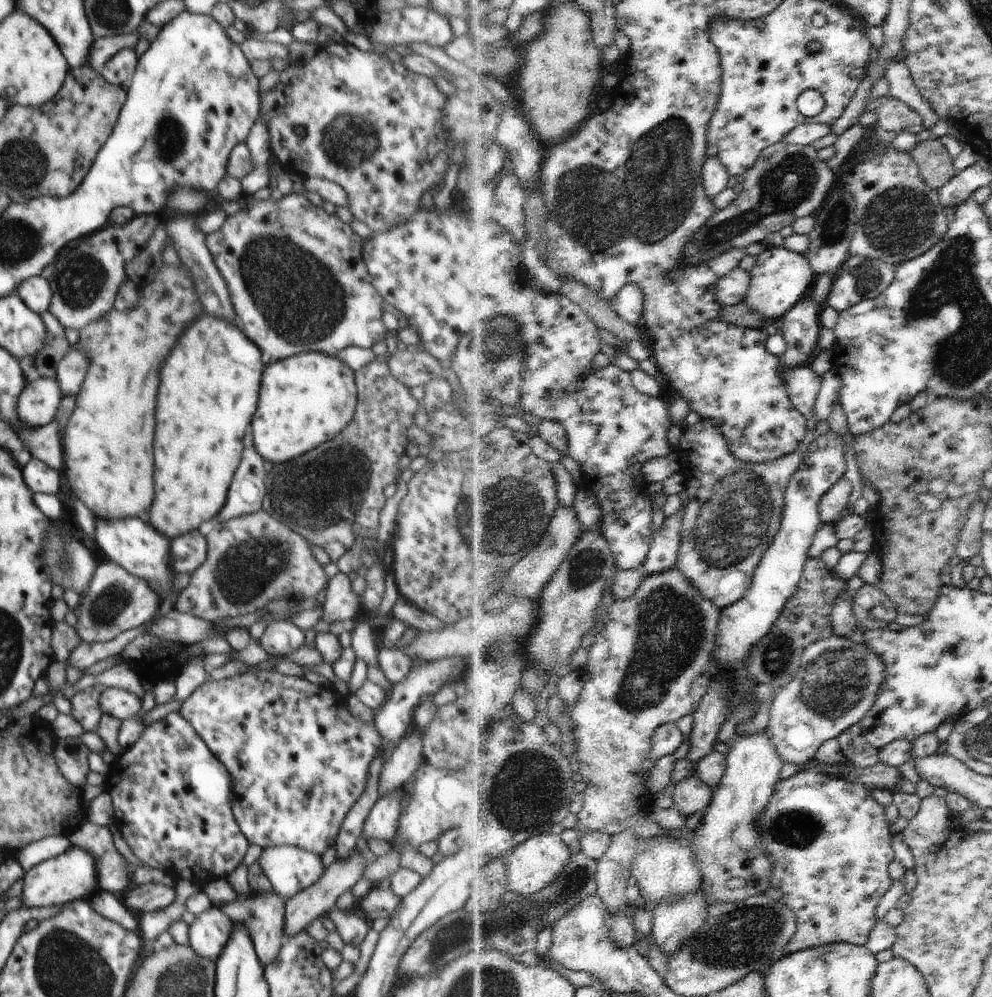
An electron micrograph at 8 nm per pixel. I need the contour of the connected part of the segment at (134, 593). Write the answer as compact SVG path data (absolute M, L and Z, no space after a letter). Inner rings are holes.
M116 562L98 565L88 590L81 595L75 615L78 618L76 632L81 642L108 642L119 634L151 622L163 601L160 594L150 588L148 582L136 578Z

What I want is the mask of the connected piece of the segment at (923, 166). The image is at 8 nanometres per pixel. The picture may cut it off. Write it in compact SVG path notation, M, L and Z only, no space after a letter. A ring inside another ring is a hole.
M938 139L918 142L911 154L916 158L924 182L934 191L946 186L958 172L948 149Z

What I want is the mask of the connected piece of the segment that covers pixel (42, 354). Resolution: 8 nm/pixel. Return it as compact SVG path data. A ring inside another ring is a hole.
M50 311L40 314L46 327L46 338L42 350L34 356L24 356L19 359L20 369L24 376L24 384L38 380L39 378L56 378L58 364L71 345L64 334L64 327Z

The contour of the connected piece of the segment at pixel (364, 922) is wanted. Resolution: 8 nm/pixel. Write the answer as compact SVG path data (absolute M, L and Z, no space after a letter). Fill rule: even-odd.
M334 907L326 915L336 925L336 930L338 930L344 944L360 946L371 929L370 921L362 913L358 914L358 912L350 912L350 910L344 912L344 910Z

